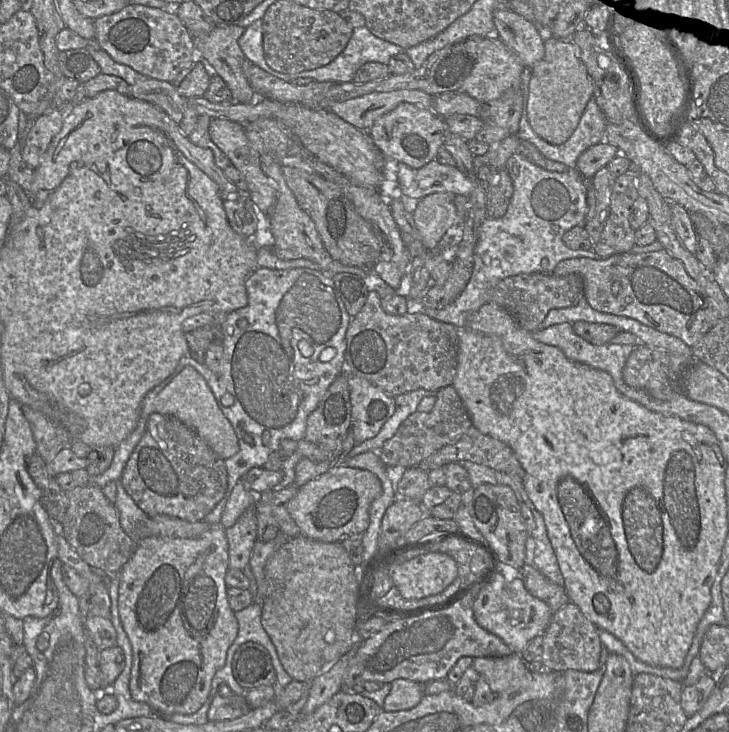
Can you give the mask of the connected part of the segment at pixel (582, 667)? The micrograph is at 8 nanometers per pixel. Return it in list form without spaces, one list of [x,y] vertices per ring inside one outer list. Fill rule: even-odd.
[[[568,602],[552,616],[551,622],[543,635],[541,660],[547,670],[554,672],[566,670],[593,672],[600,668],[602,643],[598,628],[572,602]]]

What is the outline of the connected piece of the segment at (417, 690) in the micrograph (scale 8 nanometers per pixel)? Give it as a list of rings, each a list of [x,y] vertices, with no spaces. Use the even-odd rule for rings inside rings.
[[[399,678],[391,683],[391,690],[385,698],[382,710],[386,712],[409,710],[417,706],[422,697],[422,684]]]

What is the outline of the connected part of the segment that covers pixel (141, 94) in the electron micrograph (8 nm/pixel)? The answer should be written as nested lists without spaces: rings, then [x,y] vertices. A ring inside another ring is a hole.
[[[146,79],[130,85],[130,96],[156,105],[176,124],[183,118],[187,98],[180,96],[172,83]]]

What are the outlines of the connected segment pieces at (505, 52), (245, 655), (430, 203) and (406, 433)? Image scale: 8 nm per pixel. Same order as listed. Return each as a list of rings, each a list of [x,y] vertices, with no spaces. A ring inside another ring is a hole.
[[[486,36],[480,43],[476,62],[458,91],[468,94],[482,104],[498,99],[507,89],[518,85],[524,65],[497,37]]]
[[[246,642],[237,649],[232,660],[232,673],[246,691],[276,684],[276,672],[270,655],[256,642]]]
[[[434,193],[416,202],[412,217],[428,250],[436,248],[454,225],[457,219],[455,197],[453,193]]]
[[[452,385],[437,391],[436,402],[429,412],[418,412],[409,415],[399,426],[392,438],[385,441],[378,450],[378,457],[386,465],[392,467],[395,473],[400,473],[406,468],[418,466],[421,461],[446,445],[455,444],[473,426],[469,413],[460,396]]]

